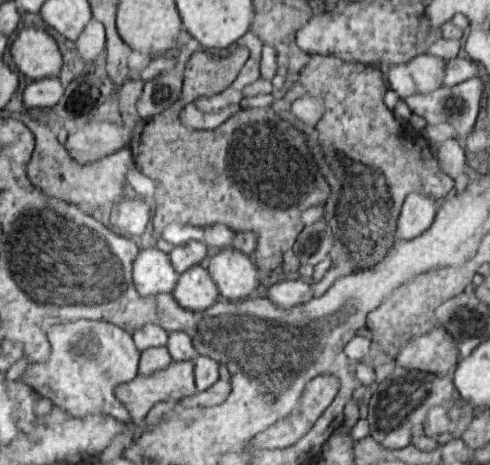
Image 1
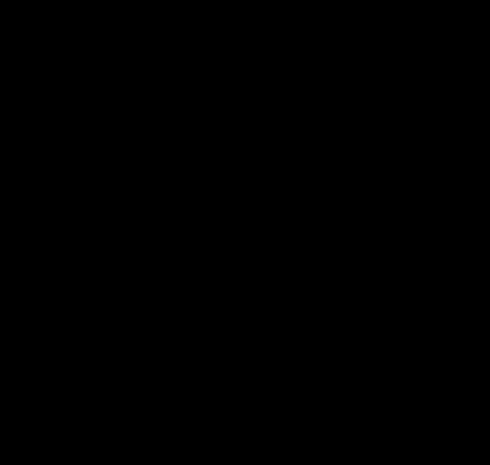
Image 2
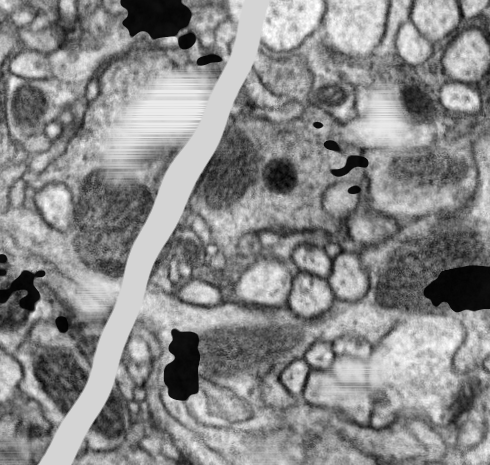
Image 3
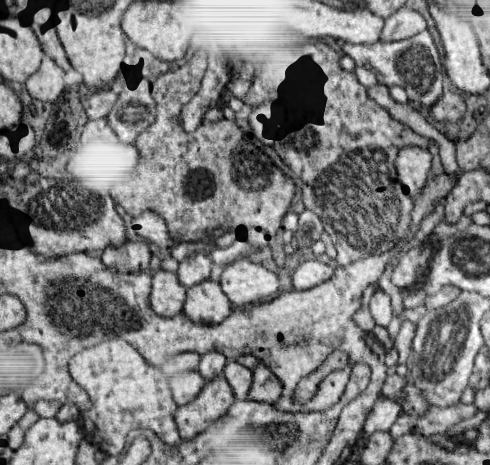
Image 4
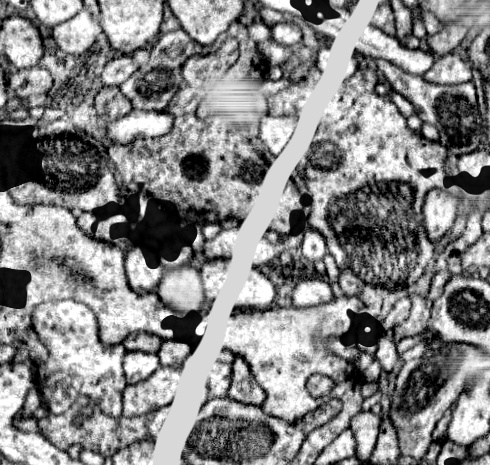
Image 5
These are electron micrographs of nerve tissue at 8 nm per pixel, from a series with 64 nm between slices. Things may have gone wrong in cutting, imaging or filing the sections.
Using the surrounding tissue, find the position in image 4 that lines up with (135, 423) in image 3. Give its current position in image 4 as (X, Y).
(402, 387)

